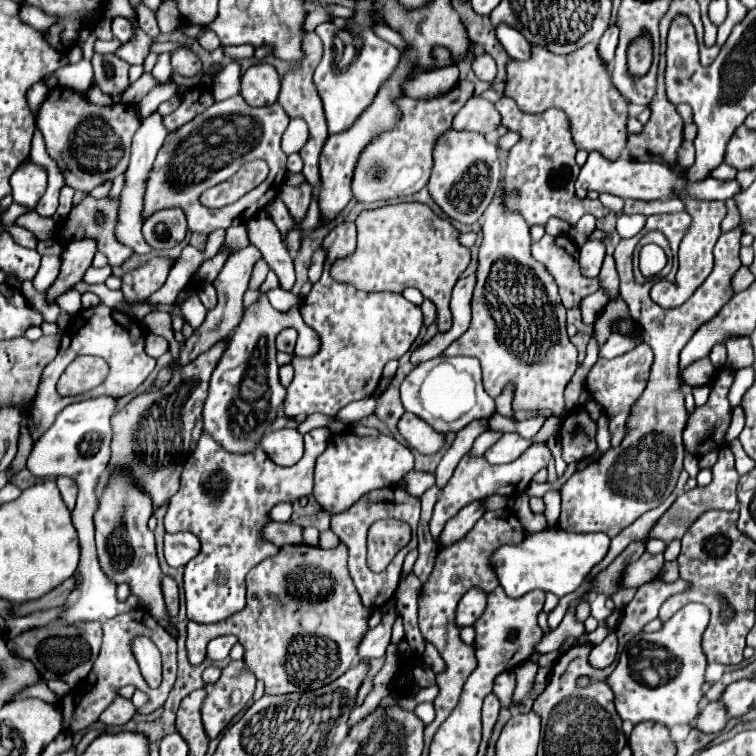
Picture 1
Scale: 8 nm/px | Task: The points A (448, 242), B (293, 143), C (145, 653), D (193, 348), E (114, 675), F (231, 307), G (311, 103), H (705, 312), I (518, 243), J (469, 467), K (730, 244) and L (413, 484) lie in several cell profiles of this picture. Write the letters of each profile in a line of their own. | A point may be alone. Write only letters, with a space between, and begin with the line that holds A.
A
B
C
D F
E
G
H K
I
J
L

